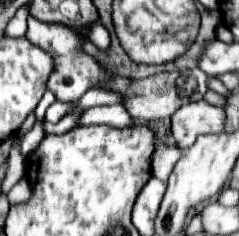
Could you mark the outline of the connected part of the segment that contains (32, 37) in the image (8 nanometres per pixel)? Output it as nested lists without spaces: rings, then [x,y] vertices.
[[[28,17],[26,39],[32,41],[34,45],[46,49],[54,57],[54,73],[50,75],[48,89],[54,89],[54,93],[58,93],[58,101],[76,101],[86,91],[90,91],[90,89],[94,89],[98,85],[104,87],[116,77],[96,57],[84,53],[82,45],[86,43],[86,37],[82,33],[78,33],[76,29],[68,27],[68,25],[50,25],[50,23],[42,23],[42,21],[34,19],[34,17]]]

